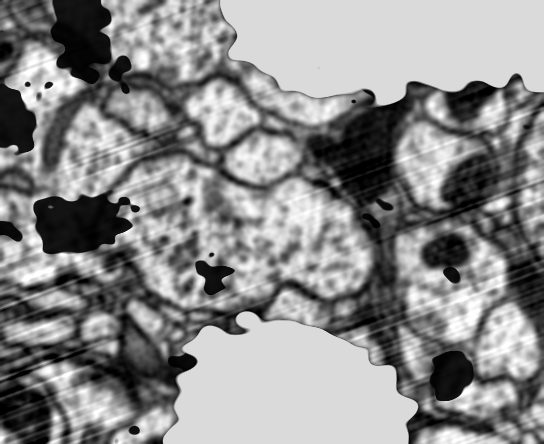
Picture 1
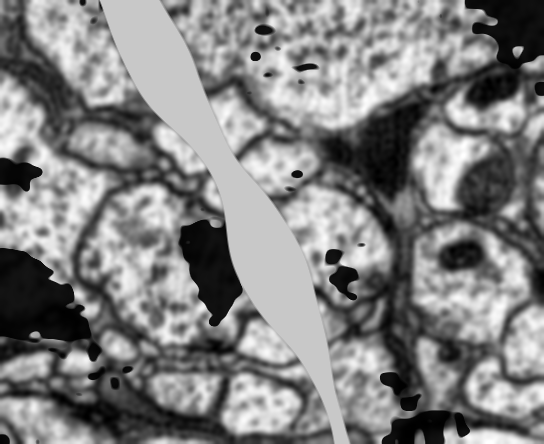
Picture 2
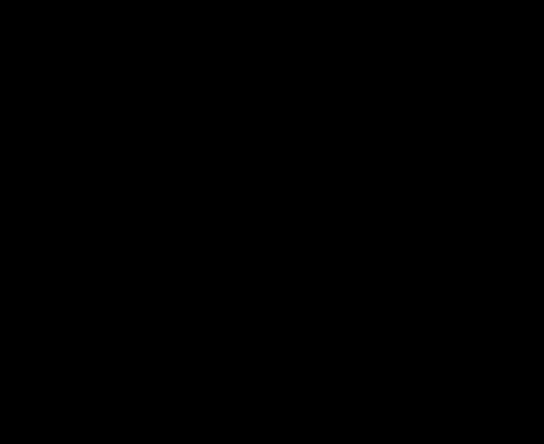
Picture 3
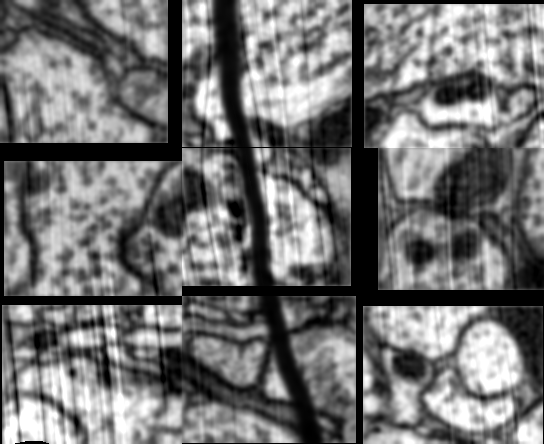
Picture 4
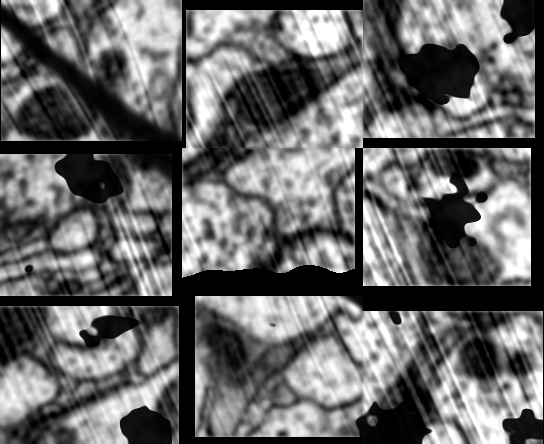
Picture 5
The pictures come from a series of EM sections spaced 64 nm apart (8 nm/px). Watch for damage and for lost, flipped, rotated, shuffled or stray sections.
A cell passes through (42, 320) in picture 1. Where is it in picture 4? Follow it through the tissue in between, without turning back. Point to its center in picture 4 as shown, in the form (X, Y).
(91, 337)

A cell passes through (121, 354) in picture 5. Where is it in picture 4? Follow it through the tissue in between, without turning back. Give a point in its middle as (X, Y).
(447, 399)

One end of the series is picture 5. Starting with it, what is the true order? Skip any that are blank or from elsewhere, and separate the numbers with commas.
5, 4, 2, 1

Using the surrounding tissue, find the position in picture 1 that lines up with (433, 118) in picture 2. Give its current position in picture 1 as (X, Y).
(415, 114)

